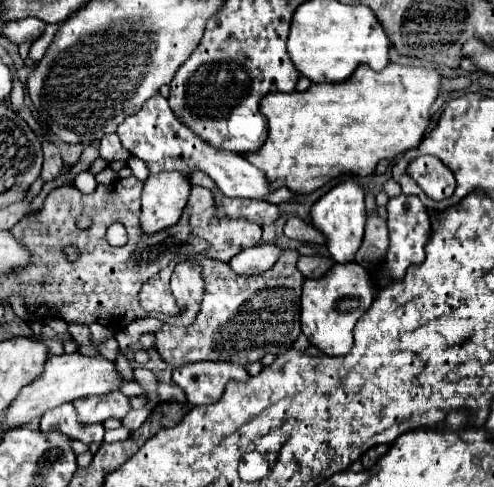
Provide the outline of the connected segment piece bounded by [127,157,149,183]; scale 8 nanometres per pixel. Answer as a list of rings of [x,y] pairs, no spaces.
[[[131,157],[131,159],[127,161],[127,165],[129,165],[129,169],[133,171],[133,175],[135,175],[141,183],[145,183],[145,179],[149,177],[149,169],[145,167],[145,163],[143,163],[141,159],[137,159],[137,157]]]

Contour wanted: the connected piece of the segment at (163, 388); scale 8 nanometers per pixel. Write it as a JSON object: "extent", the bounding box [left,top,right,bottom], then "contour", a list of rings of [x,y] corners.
{"extent":[159,383,187,401],"contour":[[[159,383],[159,401],[187,401],[187,397],[181,387]]]}

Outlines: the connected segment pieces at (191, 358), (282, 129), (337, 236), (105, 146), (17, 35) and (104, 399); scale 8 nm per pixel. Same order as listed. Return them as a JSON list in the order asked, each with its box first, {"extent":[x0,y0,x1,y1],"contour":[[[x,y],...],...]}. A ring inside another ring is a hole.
[{"extent":[155,249,303,367],"contour":[[[287,249],[273,269],[259,275],[239,275],[229,267],[229,263],[209,259],[205,255],[197,257],[199,265],[203,267],[205,285],[207,285],[207,291],[203,297],[203,309],[191,327],[163,325],[155,331],[155,339],[157,339],[155,347],[159,357],[167,361],[171,367],[181,367],[187,363],[197,363],[197,361],[231,361],[237,365],[247,365],[253,361],[261,361],[267,353],[281,355],[289,351],[295,339],[301,335],[299,299],[301,299],[303,275],[295,267],[297,259],[299,259],[299,253]]]},{"extent":[245,63,443,193],"contour":[[[391,63],[377,73],[367,65],[359,65],[359,69],[355,69],[343,83],[317,83],[305,93],[269,93],[259,103],[259,109],[267,119],[267,141],[257,151],[245,155],[245,159],[267,175],[271,191],[287,187],[293,193],[311,193],[345,173],[367,177],[375,171],[381,159],[393,159],[421,143],[431,121],[429,109],[439,95],[441,79],[443,77],[435,69],[427,67],[403,67]]]},{"extent":[311,181,367,263],"contour":[[[343,181],[339,185],[335,185],[311,207],[311,223],[327,237],[327,249],[329,249],[333,261],[337,261],[337,263],[353,261],[353,257],[363,241],[365,221],[367,221],[365,191],[355,181]]]},{"extent":[99,133,131,163],"contour":[[[117,133],[105,135],[105,137],[101,139],[99,151],[101,151],[101,157],[107,159],[109,163],[111,163],[111,161],[127,161],[127,159],[131,157],[131,153],[121,145]]]},{"extent":[1,17,45,45],"contour":[[[27,17],[27,19],[17,19],[17,21],[9,21],[7,25],[3,25],[1,33],[11,39],[13,43],[21,45],[23,41],[35,41],[41,37],[41,33],[45,31],[45,23],[37,21],[35,17]]]},{"extent":[75,391,131,425],"contour":[[[117,391],[109,395],[75,399],[75,409],[79,413],[79,419],[91,425],[91,423],[103,423],[111,417],[123,419],[131,407],[129,407],[129,399],[121,391]]]}]

